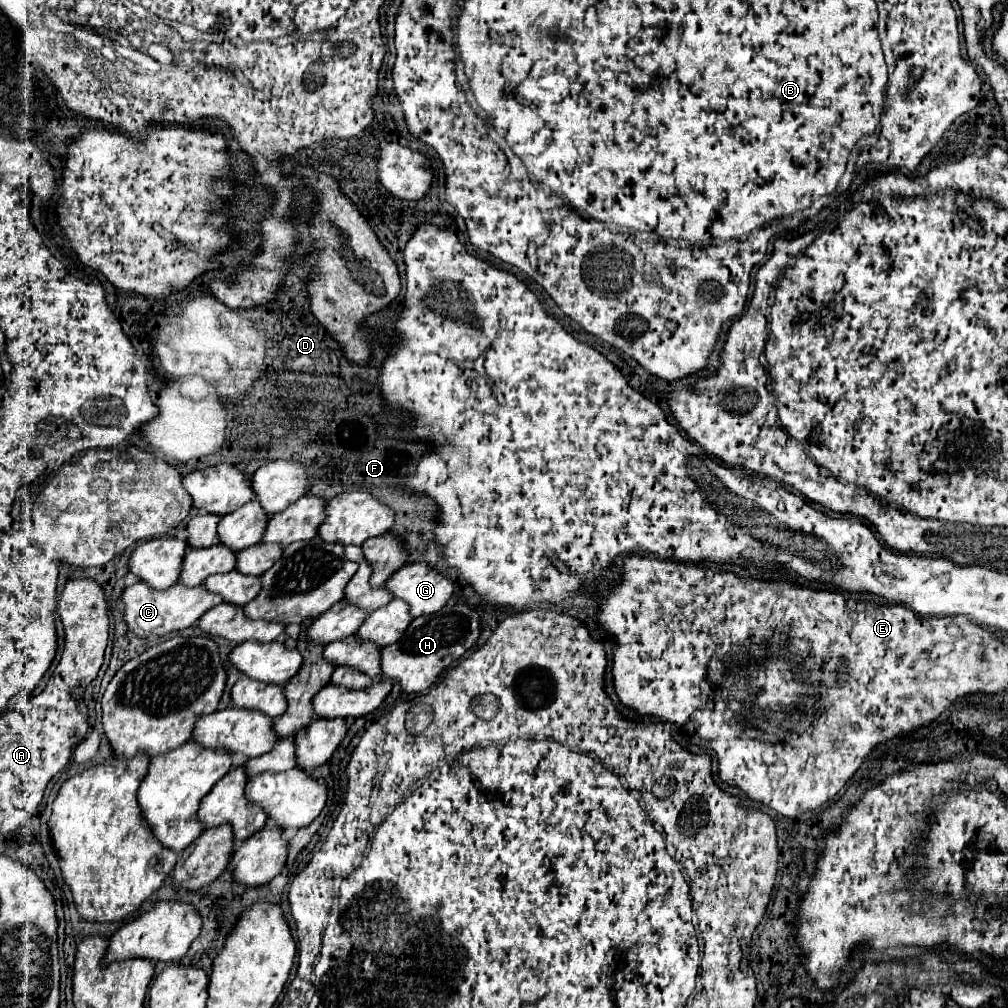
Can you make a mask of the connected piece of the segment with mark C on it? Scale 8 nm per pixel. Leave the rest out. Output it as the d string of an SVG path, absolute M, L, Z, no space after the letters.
M136 583L136 585L130 585L124 589L122 593L122 603L124 603L124 623L128 625L128 629L142 637L142 639L154 639L154 637L164 637L172 631L178 631L178 629L186 629L190 625L194 625L208 609L212 609L214 605L220 605L222 603L222 597L206 591L202 585L200 587L184 587L180 583L164 589L164 591L158 591L158 589L152 589L148 587L146 583Z

